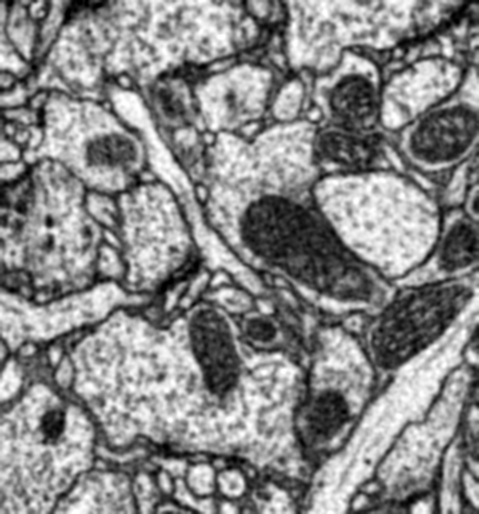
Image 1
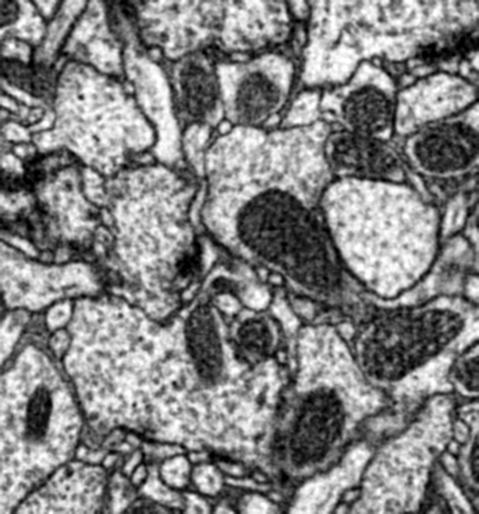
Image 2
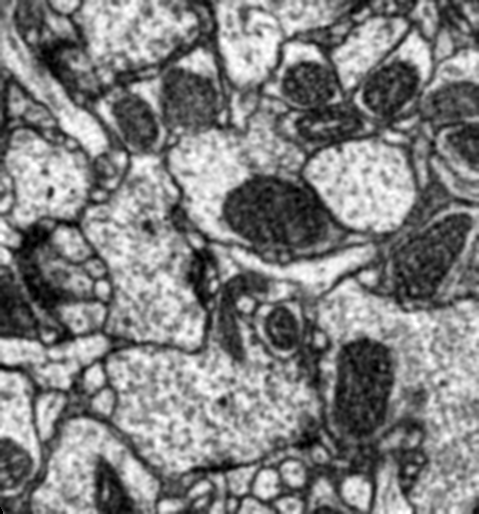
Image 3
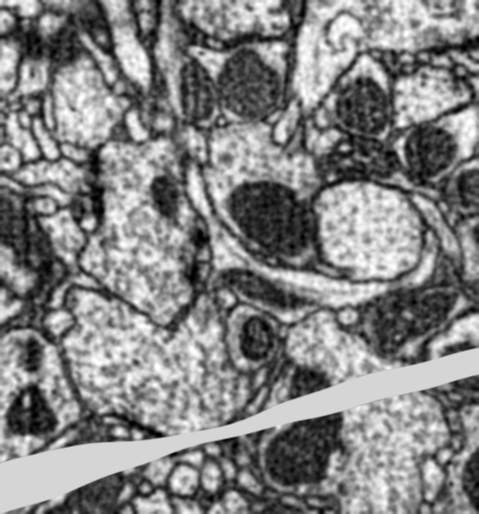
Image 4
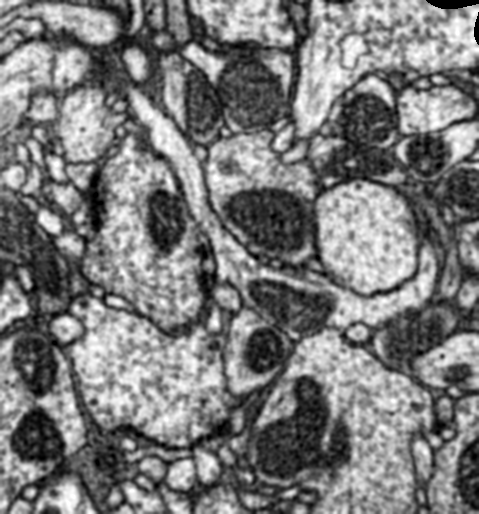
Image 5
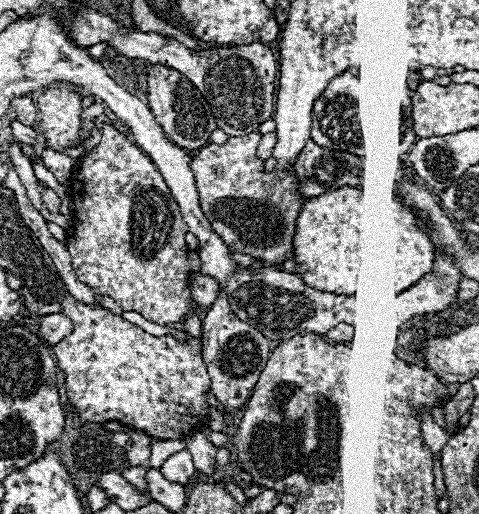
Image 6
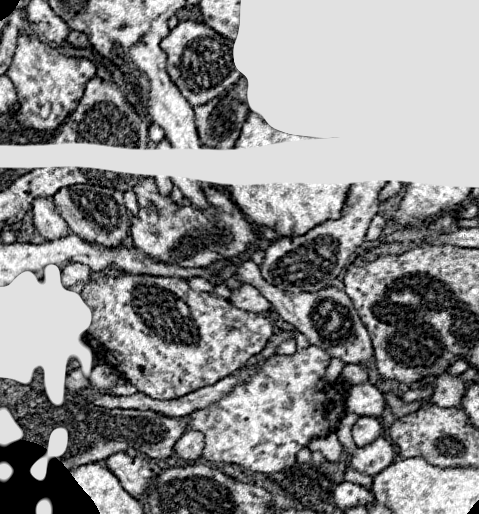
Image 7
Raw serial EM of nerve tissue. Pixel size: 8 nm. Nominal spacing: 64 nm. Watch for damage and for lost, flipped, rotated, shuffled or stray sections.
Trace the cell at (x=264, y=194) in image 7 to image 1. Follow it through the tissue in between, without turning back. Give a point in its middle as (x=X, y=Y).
(x=386, y=221)

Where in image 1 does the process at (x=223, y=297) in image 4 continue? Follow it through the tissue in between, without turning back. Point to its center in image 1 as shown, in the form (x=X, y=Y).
(x=238, y=301)

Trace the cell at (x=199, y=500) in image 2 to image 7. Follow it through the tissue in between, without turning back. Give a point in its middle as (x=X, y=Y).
(x=373, y=458)

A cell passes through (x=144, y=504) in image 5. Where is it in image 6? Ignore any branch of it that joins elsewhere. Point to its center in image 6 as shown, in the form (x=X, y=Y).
(x=119, y=491)

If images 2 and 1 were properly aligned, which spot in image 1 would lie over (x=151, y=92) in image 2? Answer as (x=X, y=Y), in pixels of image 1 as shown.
(x=129, y=112)

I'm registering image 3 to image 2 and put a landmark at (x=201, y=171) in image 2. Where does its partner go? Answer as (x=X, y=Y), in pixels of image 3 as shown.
(x=169, y=183)

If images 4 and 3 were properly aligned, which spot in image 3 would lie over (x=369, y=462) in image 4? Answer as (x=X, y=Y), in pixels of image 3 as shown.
(x=429, y=387)

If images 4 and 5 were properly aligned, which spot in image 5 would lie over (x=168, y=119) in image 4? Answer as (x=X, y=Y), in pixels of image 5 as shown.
(x=171, y=131)

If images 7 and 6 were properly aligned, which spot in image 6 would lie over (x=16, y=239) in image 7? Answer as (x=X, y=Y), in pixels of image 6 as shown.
(x=104, y=61)

